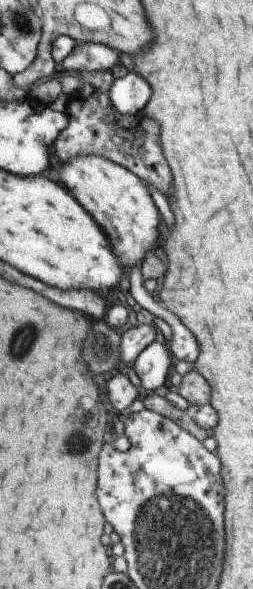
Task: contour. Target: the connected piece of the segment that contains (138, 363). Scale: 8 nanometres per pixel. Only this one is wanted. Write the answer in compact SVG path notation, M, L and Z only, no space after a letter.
M154 340L138 354L133 363L141 386L146 390L158 390L168 380L168 370L174 360L168 346Z

